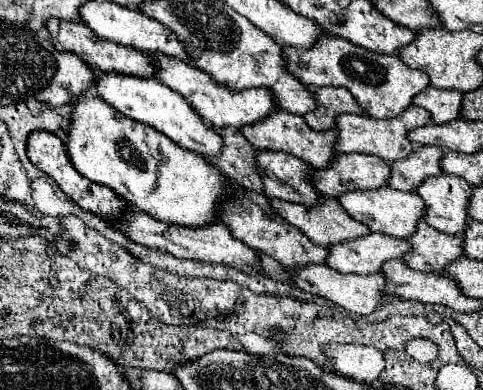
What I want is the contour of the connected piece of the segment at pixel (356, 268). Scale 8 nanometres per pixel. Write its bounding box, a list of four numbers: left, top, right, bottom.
[326,234,412,274]

